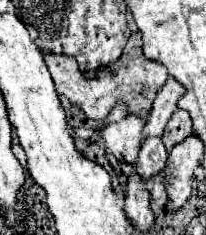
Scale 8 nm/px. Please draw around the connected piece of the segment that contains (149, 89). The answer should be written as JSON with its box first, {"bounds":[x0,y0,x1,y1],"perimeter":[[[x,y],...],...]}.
{"bounds":[43,31,167,123],"perimeter":[[[139,31],[131,33],[131,37],[123,49],[123,55],[117,61],[101,67],[95,77],[85,77],[79,69],[71,67],[69,57],[65,57],[65,55],[53,55],[49,51],[43,55],[45,55],[45,63],[51,71],[51,77],[55,81],[57,93],[65,95],[73,105],[81,107],[83,113],[87,115],[87,119],[93,119],[99,123],[105,123],[105,119],[109,117],[109,111],[117,103],[125,103],[129,115],[147,119],[153,99],[155,99],[155,93],[167,81],[167,69],[163,69],[163,65],[155,65],[155,61],[147,61],[143,57]]]}

